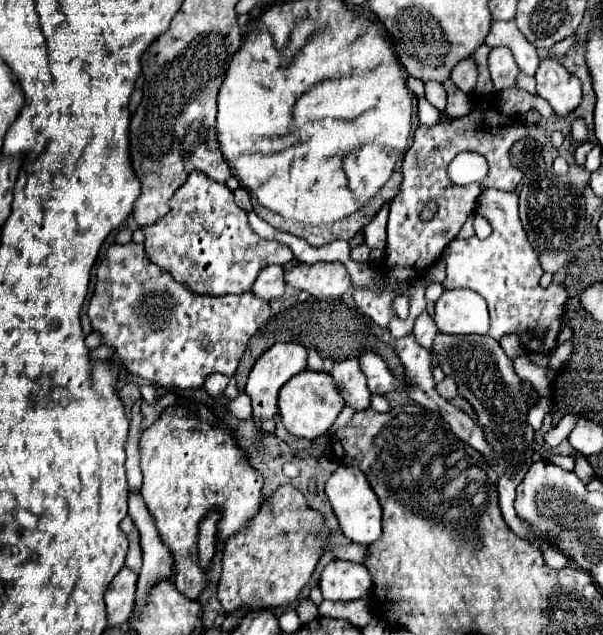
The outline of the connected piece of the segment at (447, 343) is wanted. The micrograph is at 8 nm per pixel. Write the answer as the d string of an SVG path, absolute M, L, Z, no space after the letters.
M438 334L434 338L434 350L438 356L440 368L444 370L446 376L452 376L458 384L458 392L460 396L464 396L476 410L478 414L478 422L496 434L496 438L500 440L504 452L504 464L506 464L506 472L502 474L502 478L498 480L498 504L502 510L502 516L506 520L506 524L512 528L512 532L516 536L520 536L522 540L528 540L530 544L534 544L544 556L546 556L546 564L550 568L562 568L568 564L568 558L560 552L560 548L550 542L550 538L538 534L532 526L528 528L526 522L518 520L518 514L514 512L514 490L516 486L522 482L526 470L532 464L532 438L534 438L534 430L532 426L526 422L526 414L528 414L528 404L526 398L522 394L522 378L516 374L512 360L504 354L504 350L500 348L498 340L488 338L488 336L446 336L446 334Z

